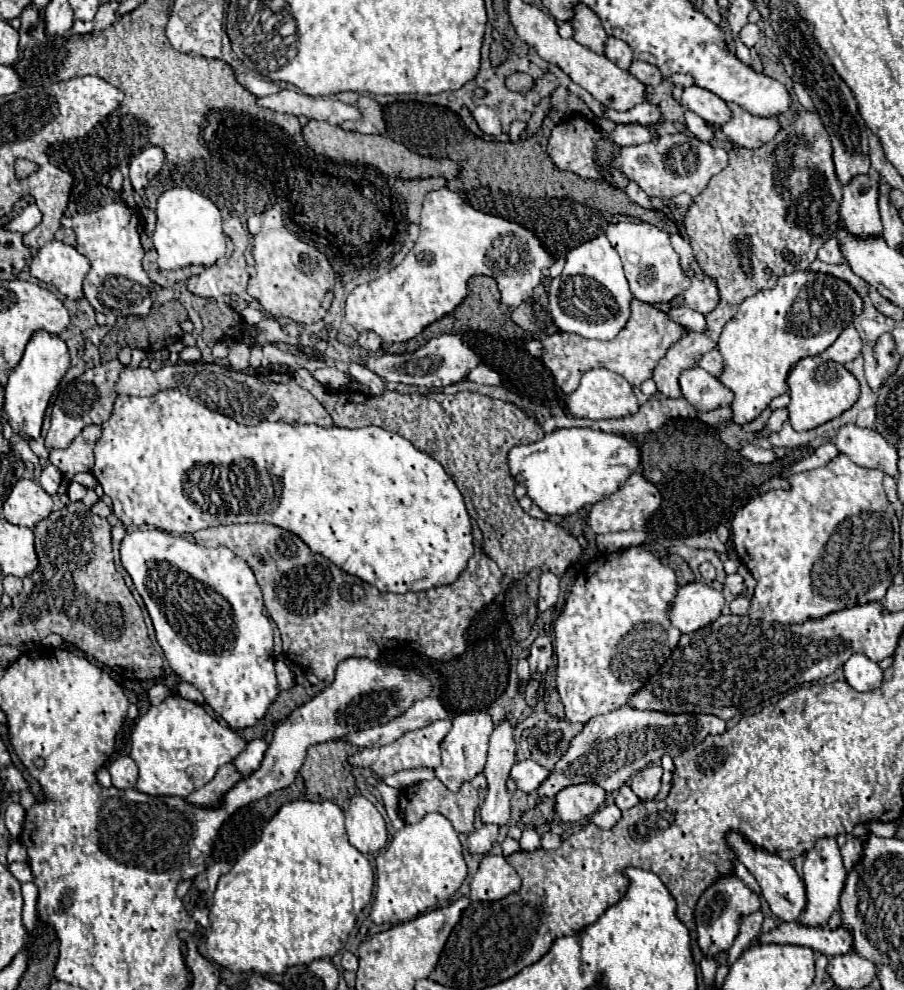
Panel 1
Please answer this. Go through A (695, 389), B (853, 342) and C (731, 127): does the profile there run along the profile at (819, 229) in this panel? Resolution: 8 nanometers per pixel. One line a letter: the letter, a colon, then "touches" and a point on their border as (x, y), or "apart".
A: touches (679, 376)
B: apart
C: touches (763, 144)

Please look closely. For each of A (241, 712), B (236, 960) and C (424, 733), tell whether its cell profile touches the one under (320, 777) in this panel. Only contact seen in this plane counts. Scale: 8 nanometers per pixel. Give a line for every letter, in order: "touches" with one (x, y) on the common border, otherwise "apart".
A: apart
B: touches (323, 800)
C: touches (348, 757)

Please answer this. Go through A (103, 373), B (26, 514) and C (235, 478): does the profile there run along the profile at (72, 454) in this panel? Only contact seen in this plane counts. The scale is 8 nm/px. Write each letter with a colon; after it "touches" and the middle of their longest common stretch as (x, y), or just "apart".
A: touches (75, 437)
B: apart
C: touches (93, 448)

